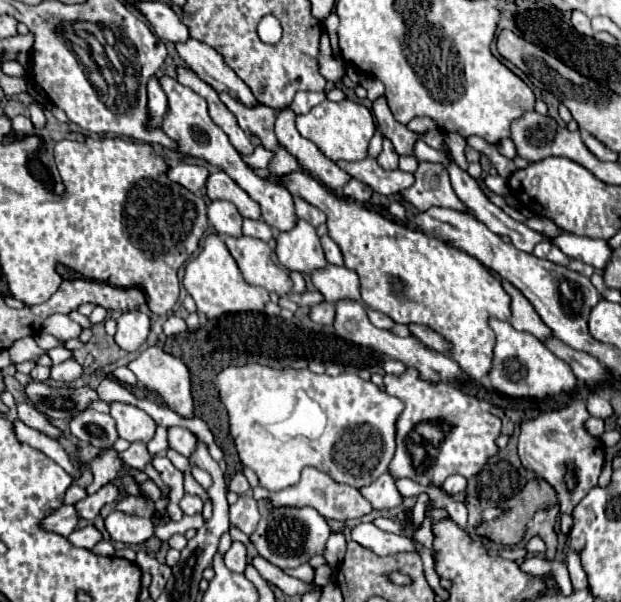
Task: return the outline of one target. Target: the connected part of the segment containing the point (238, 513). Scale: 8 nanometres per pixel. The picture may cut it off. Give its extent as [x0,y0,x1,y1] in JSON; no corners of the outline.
[231,495,259,535]

